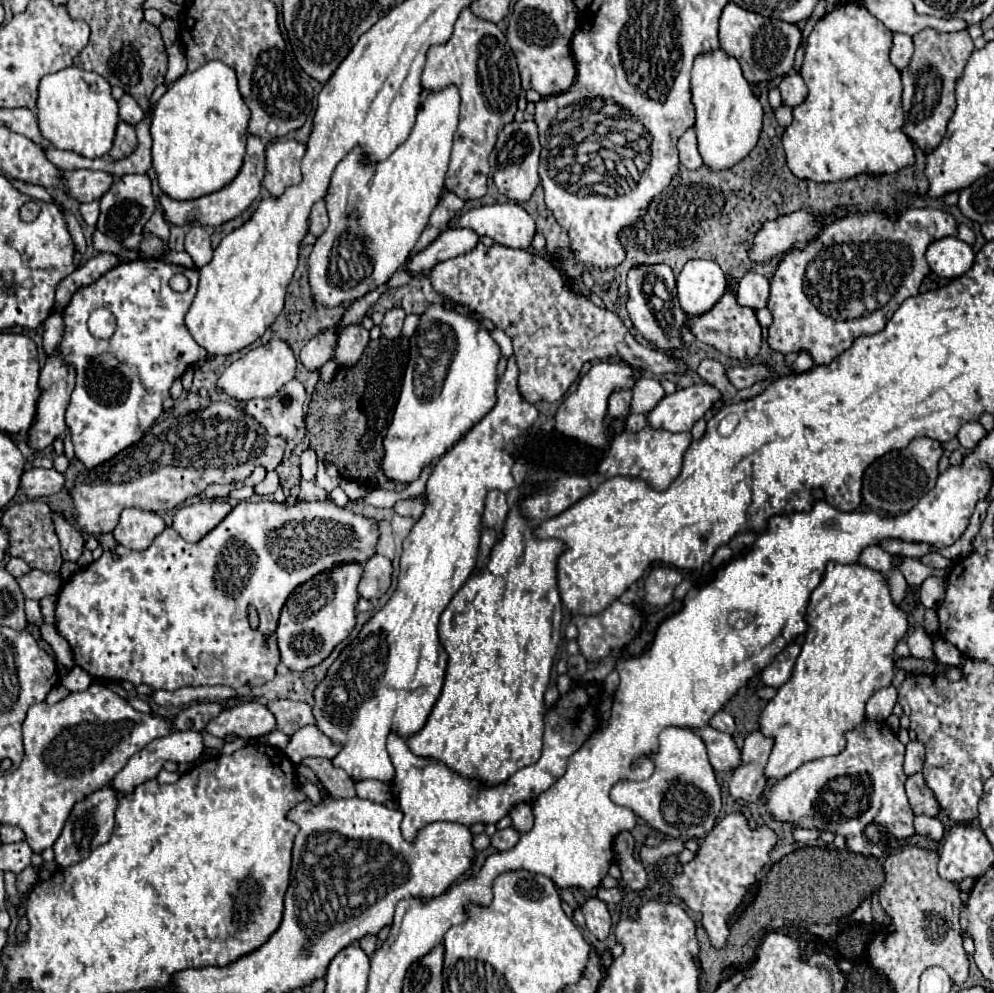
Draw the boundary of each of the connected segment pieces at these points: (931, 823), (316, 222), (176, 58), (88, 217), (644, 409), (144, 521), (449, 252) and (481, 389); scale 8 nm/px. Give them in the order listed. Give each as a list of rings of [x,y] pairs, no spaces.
[[[916,816],[914,828],[916,828],[916,834],[928,836],[928,838],[932,838],[936,842],[940,842],[944,832],[946,832],[944,824],[938,818],[930,818],[930,816]]]
[[[320,200],[318,204],[314,204],[312,214],[310,214],[310,234],[320,236],[326,230],[328,224],[328,212],[326,212],[326,202]]]
[[[174,42],[166,52],[168,52],[168,62],[170,62],[170,66],[168,66],[164,84],[170,86],[170,84],[174,84],[174,82],[186,72],[186,56],[184,56],[184,52],[182,52],[180,42]]]
[[[94,200],[94,202],[86,202],[86,204],[80,204],[80,214],[82,214],[82,218],[84,218],[86,224],[96,226],[96,220],[98,220],[98,214],[100,214],[98,200]]]
[[[638,378],[632,388],[632,412],[648,414],[664,398],[664,388],[656,378]]]
[[[126,508],[112,534],[124,548],[146,550],[164,528],[166,524],[160,514],[144,512],[140,508]]]
[[[448,228],[426,250],[422,250],[410,262],[406,262],[406,268],[412,274],[422,274],[424,270],[430,270],[432,266],[436,266],[438,262],[462,256],[474,250],[478,242],[480,242],[480,236],[476,232],[464,230],[464,228]]]
[[[432,304],[422,314],[416,334],[410,338],[410,360],[406,366],[402,392],[386,432],[382,472],[392,482],[414,482],[420,472],[442,458],[490,408],[496,403],[497,364],[500,348],[494,338],[476,320],[466,318],[458,312],[446,310],[442,304]]]

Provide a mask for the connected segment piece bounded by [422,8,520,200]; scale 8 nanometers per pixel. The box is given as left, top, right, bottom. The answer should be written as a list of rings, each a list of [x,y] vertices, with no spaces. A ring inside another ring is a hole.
[[[468,8],[456,20],[452,38],[442,46],[430,48],[426,68],[422,72],[422,88],[428,94],[450,84],[460,90],[462,104],[444,188],[464,200],[476,200],[488,190],[488,156],[494,150],[496,136],[508,122],[514,120],[520,94],[520,74],[504,32],[496,24],[476,18]]]

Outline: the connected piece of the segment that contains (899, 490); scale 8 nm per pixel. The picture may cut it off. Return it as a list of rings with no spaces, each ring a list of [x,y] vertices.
[[[914,438],[906,448],[888,452],[886,456],[878,458],[864,474],[864,488],[862,496],[868,506],[874,510],[882,510],[888,514],[902,514],[914,508],[926,492],[930,492],[938,478],[938,460],[942,458],[942,444],[932,438]]]

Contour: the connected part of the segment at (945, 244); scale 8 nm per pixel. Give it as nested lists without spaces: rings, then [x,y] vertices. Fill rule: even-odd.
[[[946,236],[928,246],[926,260],[934,274],[942,278],[958,278],[972,268],[974,252],[956,236]]]

